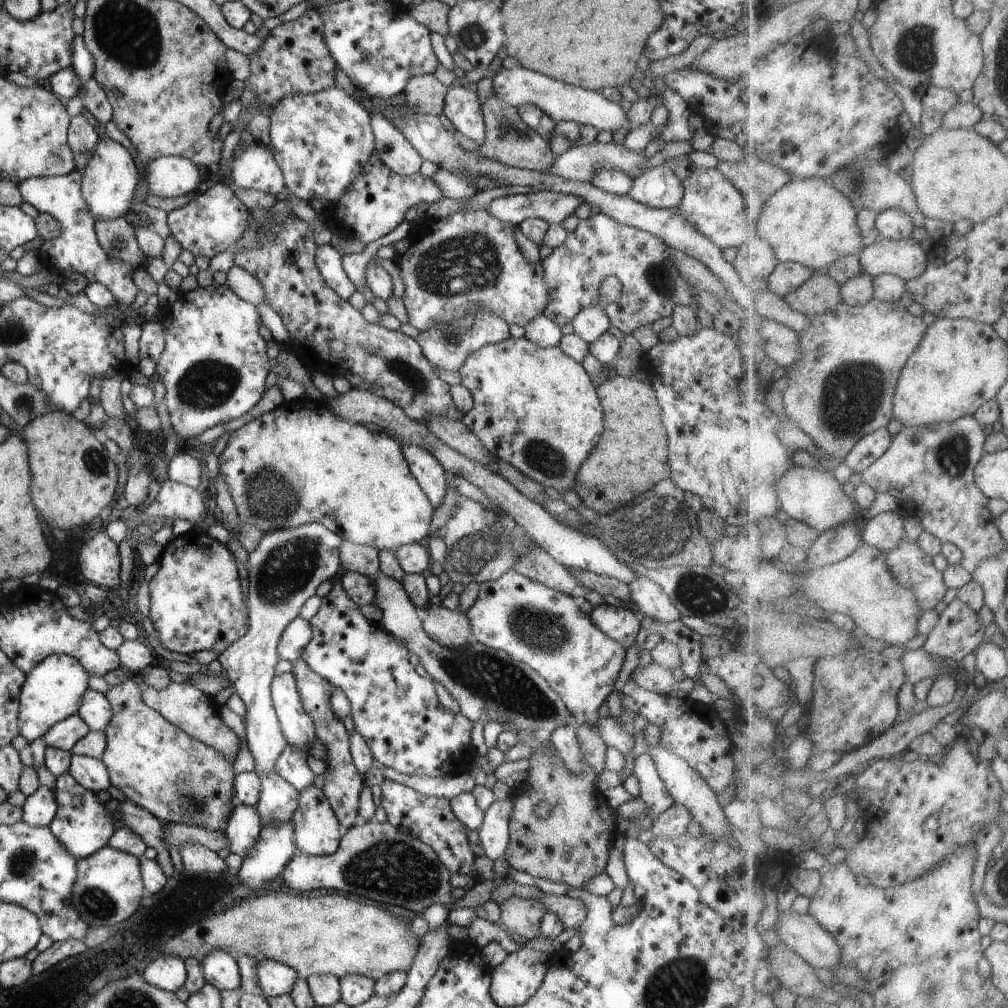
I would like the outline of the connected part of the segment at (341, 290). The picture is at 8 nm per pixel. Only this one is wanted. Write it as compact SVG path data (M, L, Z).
M332 245L317 246L315 261L323 276L324 282L330 286L340 298L349 300L356 287L343 269L342 256Z

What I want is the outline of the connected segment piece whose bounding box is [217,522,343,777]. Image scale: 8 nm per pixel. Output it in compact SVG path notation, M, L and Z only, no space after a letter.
M313 522L299 524L290 528L281 528L263 532L258 546L248 553L247 571L248 586L245 588L247 609L249 614L249 625L247 633L231 644L222 654L218 655L218 662L226 670L236 693L244 701L247 713L243 718L246 732L246 742L255 762L254 771L260 777L277 773L277 758L286 748L287 740L283 735L280 721L278 720L273 700L271 697L271 682L275 677L276 664L281 660L278 656L278 647L282 633L286 630L290 621L298 617L300 609L306 600L316 594L316 589L322 582L340 577L340 553L341 536L326 528L323 524Z

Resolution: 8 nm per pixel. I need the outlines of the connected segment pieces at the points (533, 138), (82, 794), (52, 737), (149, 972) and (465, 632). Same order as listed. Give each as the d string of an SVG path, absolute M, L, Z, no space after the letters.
M492 92L481 107L485 122L485 139L481 142L479 153L499 160L509 167L536 171L537 173L550 173L554 162L554 152L550 143L544 140L535 130L522 122L516 107L508 106L503 100Z
M69 771L56 777L53 793L57 800L57 811L47 827L67 848L67 852L70 851L70 854L80 861L105 847L110 837L116 832L114 823L118 819L114 811L106 810L106 802L98 799L95 792L80 786Z
M78 713L70 715L46 732L44 735L46 747L52 745L57 749L70 751L88 731L90 731L90 728L88 728L87 722L82 720Z
M168 955L148 962L140 975L148 984L175 993L185 985L187 970L181 958Z
M430 605L422 616L422 628L442 646L459 649L469 644L472 629L468 617L456 609Z

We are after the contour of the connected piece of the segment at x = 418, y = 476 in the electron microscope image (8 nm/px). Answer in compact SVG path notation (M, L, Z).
M416 443L400 444L403 457L409 464L410 472L435 506L444 507L442 501L449 486L445 468L440 461L424 447Z

